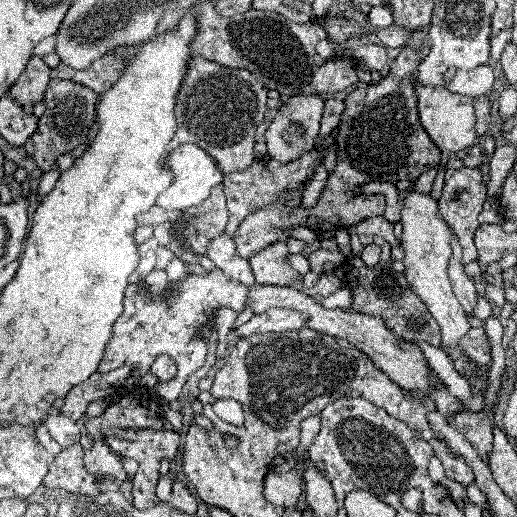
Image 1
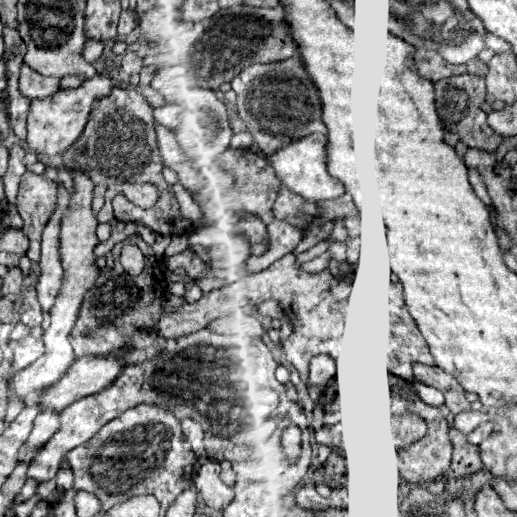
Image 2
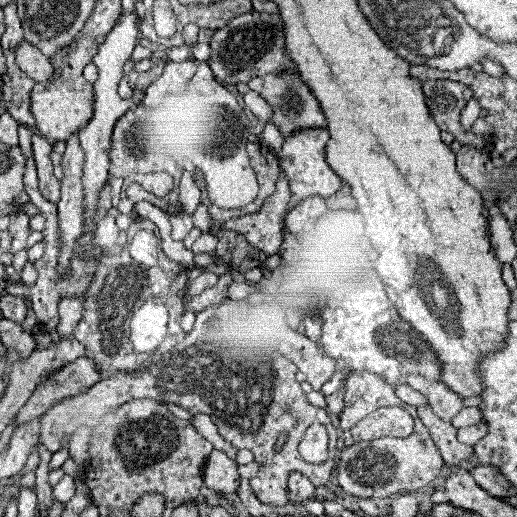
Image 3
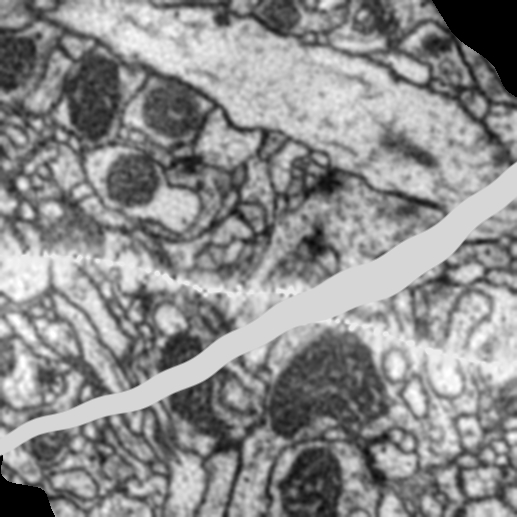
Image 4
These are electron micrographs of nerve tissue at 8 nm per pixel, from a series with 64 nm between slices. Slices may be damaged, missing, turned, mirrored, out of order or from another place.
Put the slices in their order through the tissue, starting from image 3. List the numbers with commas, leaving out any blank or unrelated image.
3, 4, 2, 1

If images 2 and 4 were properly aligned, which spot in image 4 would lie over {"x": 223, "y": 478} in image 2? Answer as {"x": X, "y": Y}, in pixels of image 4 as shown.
{"x": 400, "y": 449}

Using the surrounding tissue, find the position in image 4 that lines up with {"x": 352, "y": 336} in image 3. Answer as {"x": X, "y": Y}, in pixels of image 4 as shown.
{"x": 362, "y": 232}

